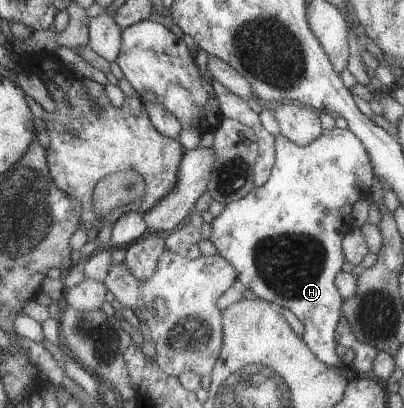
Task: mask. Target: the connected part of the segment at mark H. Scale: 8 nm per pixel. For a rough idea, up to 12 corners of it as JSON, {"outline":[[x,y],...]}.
{"outline":[[350,130],[273,136],[208,240],[326,366],[336,273],[375,176]]}

